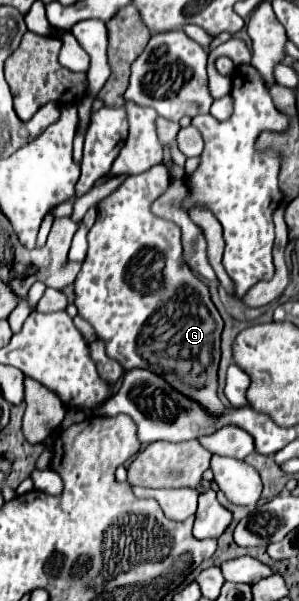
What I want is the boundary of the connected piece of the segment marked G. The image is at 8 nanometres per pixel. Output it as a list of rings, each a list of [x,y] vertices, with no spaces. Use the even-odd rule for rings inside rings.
[[[155,165],[141,175],[127,177],[109,197],[97,203],[97,221],[87,235],[87,259],[83,261],[81,271],[73,281],[73,303],[79,315],[93,325],[97,337],[105,343],[107,355],[119,361],[123,369],[149,369],[163,377],[175,391],[199,403],[207,415],[219,417],[225,411],[217,397],[223,319],[209,297],[207,285],[183,263],[181,231],[177,225],[165,219],[157,219],[149,211],[149,203],[157,199],[157,195],[161,195],[167,185],[167,169]]]

